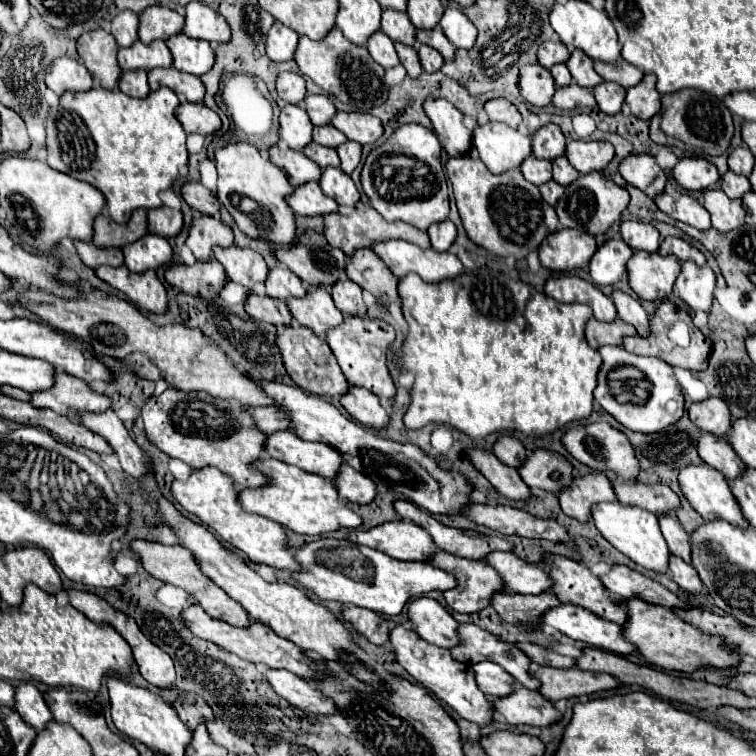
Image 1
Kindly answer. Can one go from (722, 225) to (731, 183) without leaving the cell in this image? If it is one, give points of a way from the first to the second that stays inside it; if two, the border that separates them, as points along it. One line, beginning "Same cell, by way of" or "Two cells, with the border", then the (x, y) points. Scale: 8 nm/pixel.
Two cells, with the border (719, 186), (724, 190), (724, 193), (727, 193), (730, 196), (730, 199), (741, 199)

